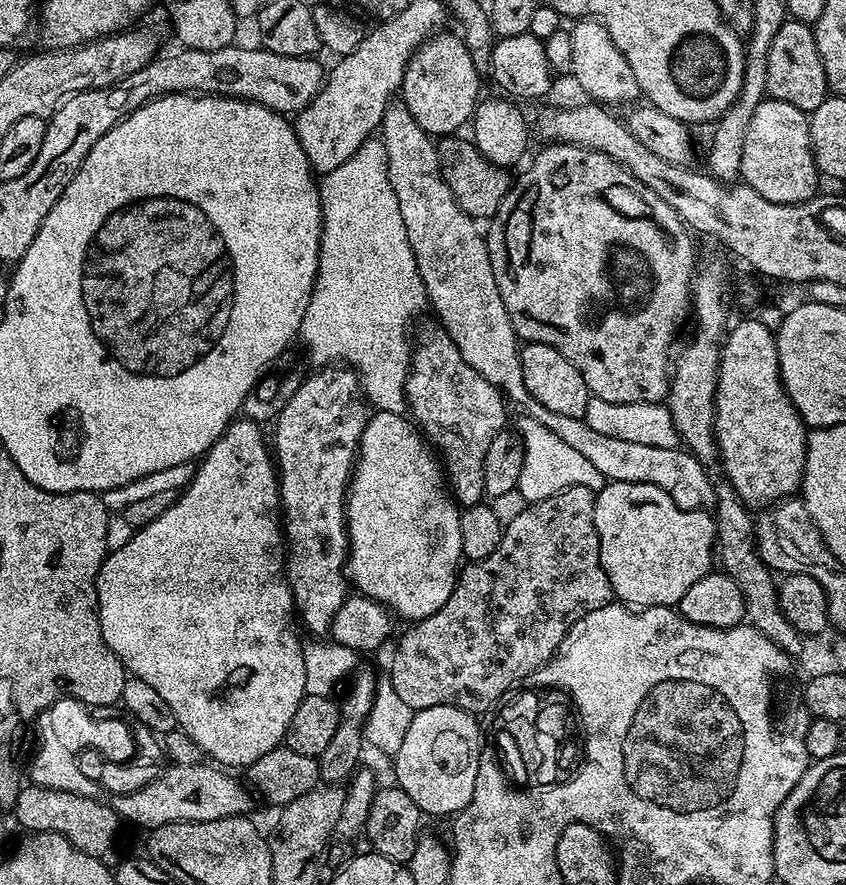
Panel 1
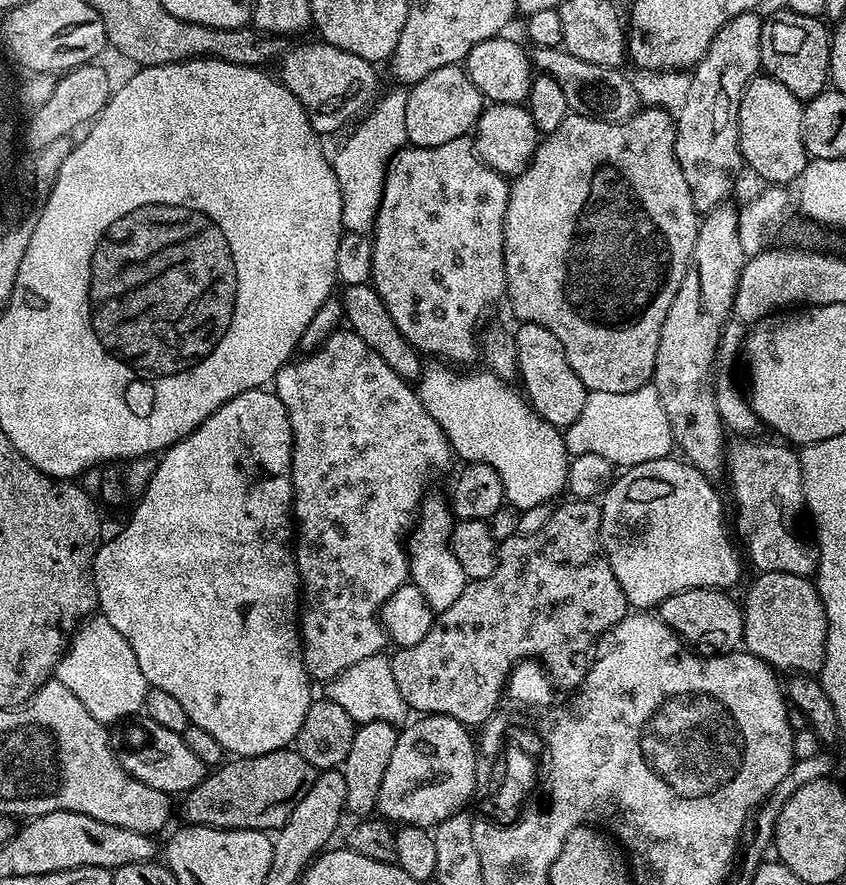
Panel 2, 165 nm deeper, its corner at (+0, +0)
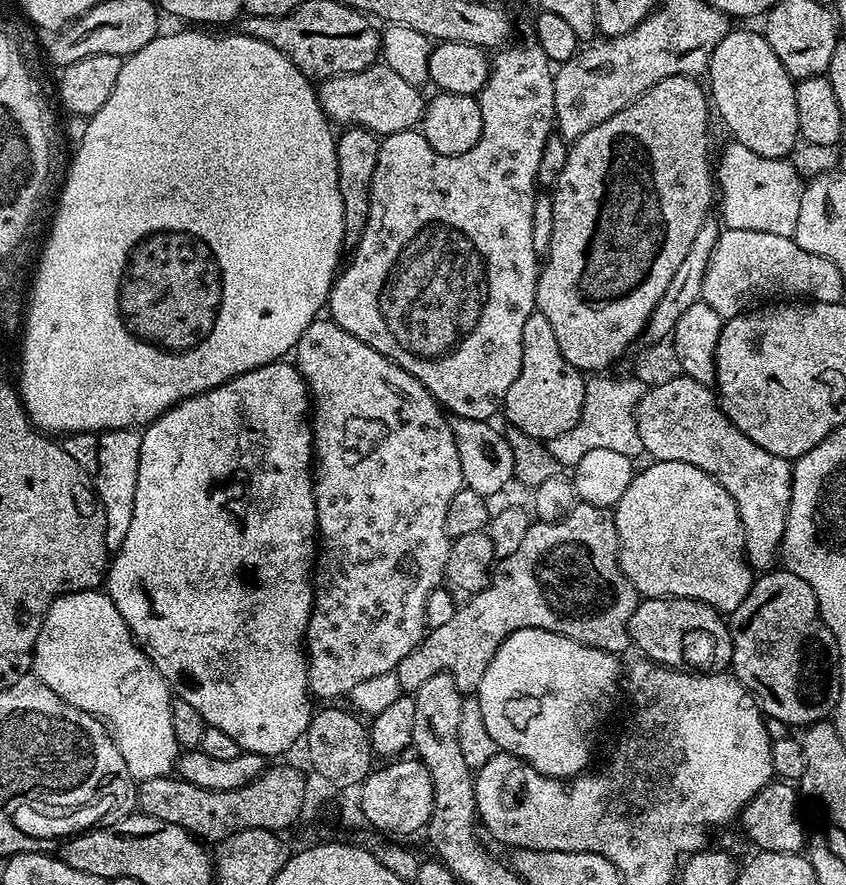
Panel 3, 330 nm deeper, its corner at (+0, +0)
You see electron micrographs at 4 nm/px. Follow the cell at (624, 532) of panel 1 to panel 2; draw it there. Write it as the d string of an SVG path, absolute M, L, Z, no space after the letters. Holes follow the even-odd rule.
M665 458L635 464L633 468L625 468L608 485L600 504L600 541L604 547L606 558L610 562L610 570L614 570L614 578L618 578L618 586L622 586L622 594L626 594L629 605L636 610L652 610L661 604L670 594L681 592L687 588L718 588L732 590L740 580L740 558L736 548L728 537L728 528L724 525L724 504L716 493L717 485L703 476L693 464L680 458Z

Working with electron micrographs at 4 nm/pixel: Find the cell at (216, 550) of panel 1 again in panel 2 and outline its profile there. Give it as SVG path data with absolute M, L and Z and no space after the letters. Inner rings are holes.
M267 387L246 390L242 394L230 398L218 410L214 410L214 414L210 414L210 418L206 418L206 422L202 422L202 426L198 426L189 436L182 438L177 444L171 444L169 448L164 449L162 455L156 460L156 469L150 478L150 482L137 500L140 501L137 502L136 509L133 510L132 517L128 520L128 525L113 540L105 539L96 550L96 557L92 563L92 577L96 583L96 603L99 615L106 617L110 622L110 626L114 626L114 630L118 630L118 634L122 634L122 638L126 638L126 642L130 642L130 646L134 650L134 658L138 658L138 666L142 666L142 674L148 680L149 685L158 690L166 690L166 694L174 694L174 698L178 698L182 710L186 710L188 723L194 726L202 726L202 730L206 730L211 736L218 738L218 742L222 742L225 753L231 754L233 757L248 757L270 754L271 751L289 747L295 741L296 735L302 727L303 719L306 718L307 708L313 702L314 693L312 693L312 687L314 687L314 684L308 672L304 669L304 646L300 639L300 625L298 623L298 609L302 603L302 585L294 551L292 427L290 426L290 418L286 412L286 406L276 397L275 391L269 390Z

